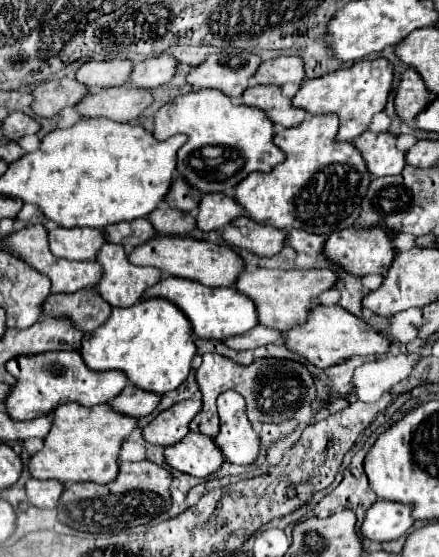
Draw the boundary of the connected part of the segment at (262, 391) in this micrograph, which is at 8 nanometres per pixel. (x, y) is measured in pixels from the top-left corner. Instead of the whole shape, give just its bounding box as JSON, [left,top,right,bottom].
[190,353,316,437]

